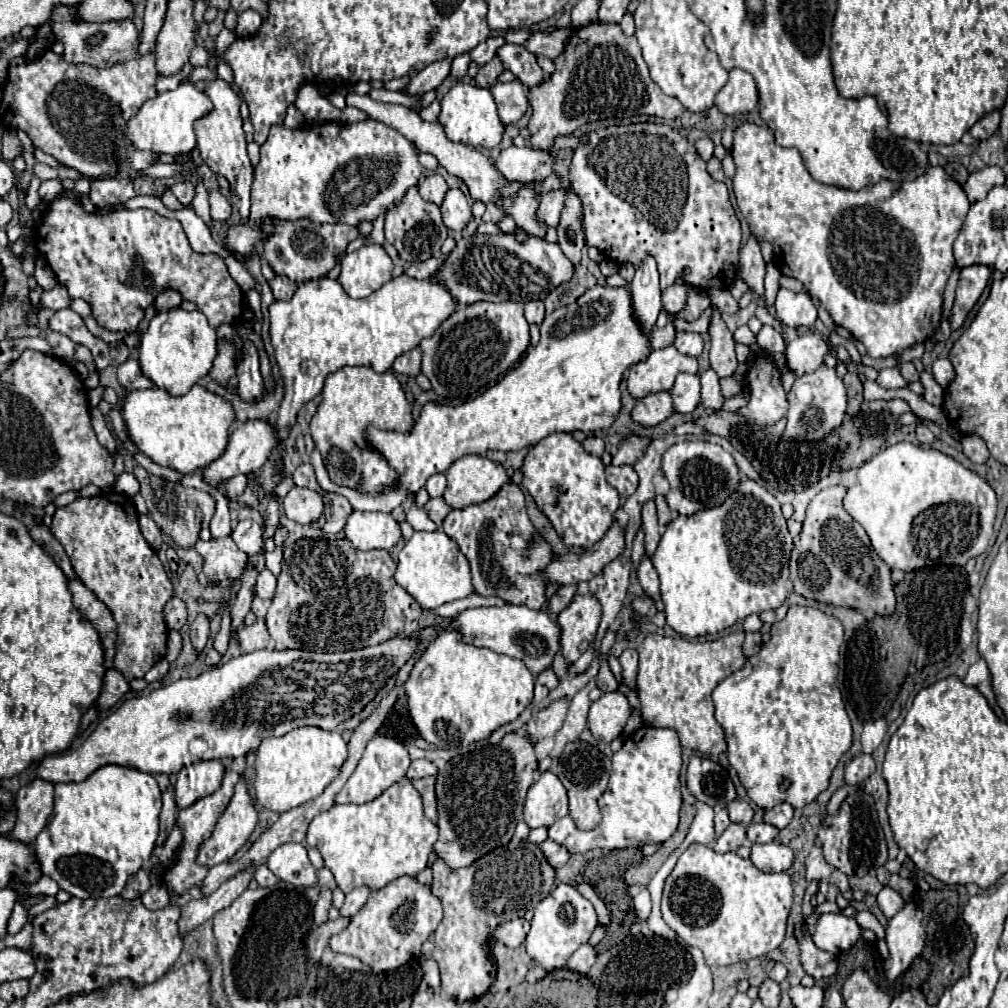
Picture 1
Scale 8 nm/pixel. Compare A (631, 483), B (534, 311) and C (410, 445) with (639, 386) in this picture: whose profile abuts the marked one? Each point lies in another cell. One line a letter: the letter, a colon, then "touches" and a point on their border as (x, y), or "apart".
A: apart
B: apart
C: touches (637, 363)

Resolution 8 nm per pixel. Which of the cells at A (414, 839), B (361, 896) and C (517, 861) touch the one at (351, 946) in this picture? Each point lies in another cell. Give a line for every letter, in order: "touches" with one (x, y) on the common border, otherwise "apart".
A: touches (393, 880)
B: touches (363, 904)
C: touches (440, 906)

